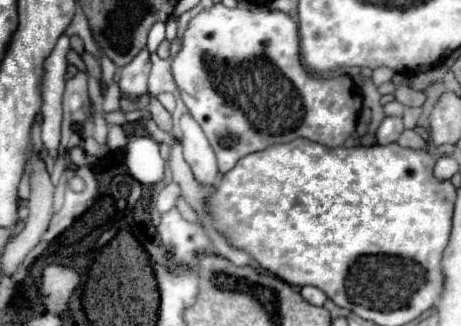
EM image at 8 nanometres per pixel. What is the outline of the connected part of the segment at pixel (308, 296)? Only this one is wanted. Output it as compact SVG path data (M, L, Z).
M302 287L300 293L302 293L302 297L304 297L308 303L312 303L312 305L324 305L324 301L328 299L326 293L320 291L318 287Z

